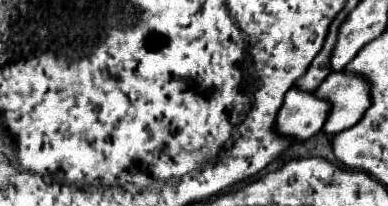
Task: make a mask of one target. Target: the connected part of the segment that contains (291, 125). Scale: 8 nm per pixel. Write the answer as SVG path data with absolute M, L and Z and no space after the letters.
M290 89L284 97L284 103L278 111L278 119L274 129L282 137L290 137L292 141L300 143L316 135L330 111L330 103L314 97L312 93Z

